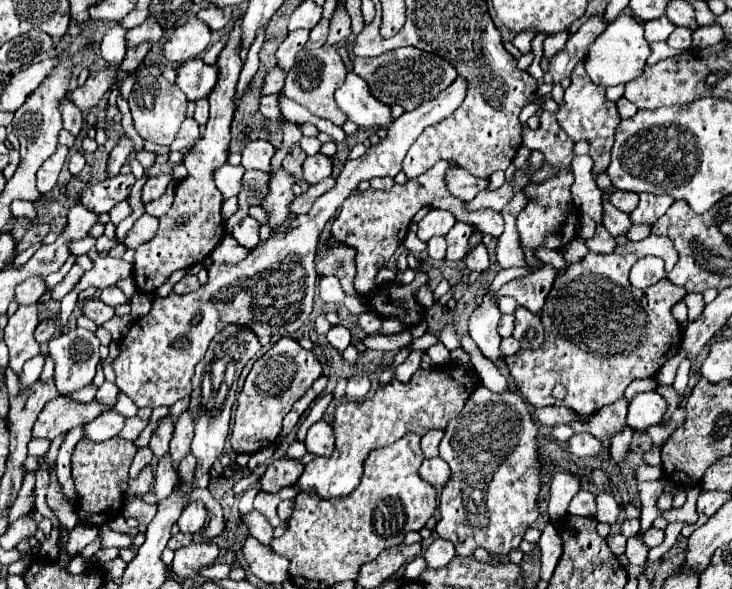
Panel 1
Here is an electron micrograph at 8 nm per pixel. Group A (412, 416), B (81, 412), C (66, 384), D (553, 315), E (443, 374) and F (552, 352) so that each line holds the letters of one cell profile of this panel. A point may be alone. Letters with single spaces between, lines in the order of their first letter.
A E
B
C
D F

